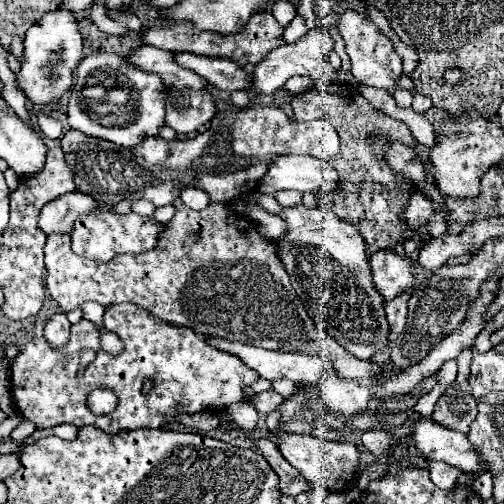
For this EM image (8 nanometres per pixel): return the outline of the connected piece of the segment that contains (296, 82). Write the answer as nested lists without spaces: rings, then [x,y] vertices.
[[[294,76],[294,78],[288,78],[286,84],[284,84],[284,90],[288,90],[290,94],[300,94],[300,92],[306,92],[314,86],[314,82],[306,76]]]

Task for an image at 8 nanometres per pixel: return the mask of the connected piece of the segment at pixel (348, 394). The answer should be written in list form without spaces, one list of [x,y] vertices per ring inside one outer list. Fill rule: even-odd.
[[[326,376],[320,384],[320,402],[326,410],[338,412],[338,414],[348,414],[354,410],[354,414],[362,412],[370,400],[370,390],[366,386],[348,382],[344,378],[336,376]],[[358,394],[358,398],[356,398]]]

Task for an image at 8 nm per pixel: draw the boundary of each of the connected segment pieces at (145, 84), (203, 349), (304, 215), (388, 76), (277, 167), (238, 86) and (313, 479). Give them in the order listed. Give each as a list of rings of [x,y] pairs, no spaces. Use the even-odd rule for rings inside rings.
[[[92,52],[76,68],[76,84],[68,100],[68,126],[120,148],[136,148],[144,138],[160,134],[166,116],[164,106],[166,88],[160,76],[136,68],[118,54]]]
[[[134,304],[108,306],[102,326],[104,326],[104,330],[114,332],[124,342],[124,350],[118,356],[112,356],[100,348],[100,328],[96,324],[92,324],[88,320],[80,320],[78,324],[72,326],[70,342],[62,348],[62,354],[60,354],[60,350],[48,348],[48,344],[42,338],[34,338],[26,344],[24,352],[20,352],[20,356],[10,362],[12,394],[16,400],[16,410],[26,420],[34,422],[36,428],[52,428],[58,424],[74,424],[74,426],[82,428],[82,426],[94,424],[106,434],[116,434],[122,428],[124,430],[162,428],[162,426],[174,422],[174,416],[178,416],[178,414],[196,414],[196,412],[204,412],[208,408],[216,410],[216,412],[224,412],[226,404],[242,400],[242,388],[250,386],[258,378],[258,374],[254,370],[246,368],[236,356],[220,352],[216,348],[210,348],[204,342],[204,338],[194,334],[190,328],[172,326],[168,322],[156,320],[144,308],[136,308]],[[82,348],[94,348],[98,352],[96,360],[90,366],[86,366],[84,372],[78,366]],[[146,376],[152,376],[156,382],[154,390],[148,394],[142,392],[142,384],[144,384]],[[98,388],[112,390],[118,396],[118,406],[110,414],[104,414],[104,416],[92,414],[92,410],[86,404],[88,394]]]
[[[261,195],[259,203],[266,212],[278,214],[288,222],[288,232],[276,242],[278,256],[316,328],[328,332],[342,348],[362,360],[370,360],[386,348],[390,328],[384,314],[384,300],[380,300],[372,284],[366,242],[358,228],[338,220],[334,212],[324,208],[282,208],[271,195]]]
[[[350,8],[342,12],[338,32],[344,38],[346,54],[350,56],[350,62],[352,62],[352,76],[360,84],[372,86],[372,88],[382,88],[392,96],[398,90],[398,78],[402,76],[402,58],[394,50],[394,44],[390,42],[390,38],[386,38],[374,26],[372,20],[362,18],[358,12],[354,12]]]
[[[278,156],[266,176],[260,180],[260,192],[276,194],[278,190],[298,192],[332,192],[336,188],[338,174],[334,168],[314,156]]]
[[[180,52],[176,54],[176,62],[198,76],[202,76],[208,84],[212,84],[218,90],[234,92],[234,90],[244,90],[248,92],[252,88],[252,76],[244,72],[242,66],[232,64],[232,60],[220,60],[220,58],[208,58],[208,56],[198,56],[190,52]]]
[[[280,432],[276,436],[276,446],[282,452],[282,456],[314,486],[324,486],[330,492],[344,492],[352,486],[356,486],[356,474],[358,474],[358,446],[350,442],[324,442],[310,434],[292,434],[292,432]]]

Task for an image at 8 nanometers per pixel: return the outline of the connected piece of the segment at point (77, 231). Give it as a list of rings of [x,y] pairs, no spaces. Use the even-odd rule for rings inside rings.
[[[96,204],[96,210],[84,216],[78,216],[74,220],[74,228],[70,232],[72,236],[72,250],[78,256],[96,260],[96,262],[108,262],[118,254],[140,254],[146,250],[156,248],[158,236],[164,230],[164,224],[160,224],[154,216],[140,216],[140,214],[116,214],[112,212],[110,204]]]

